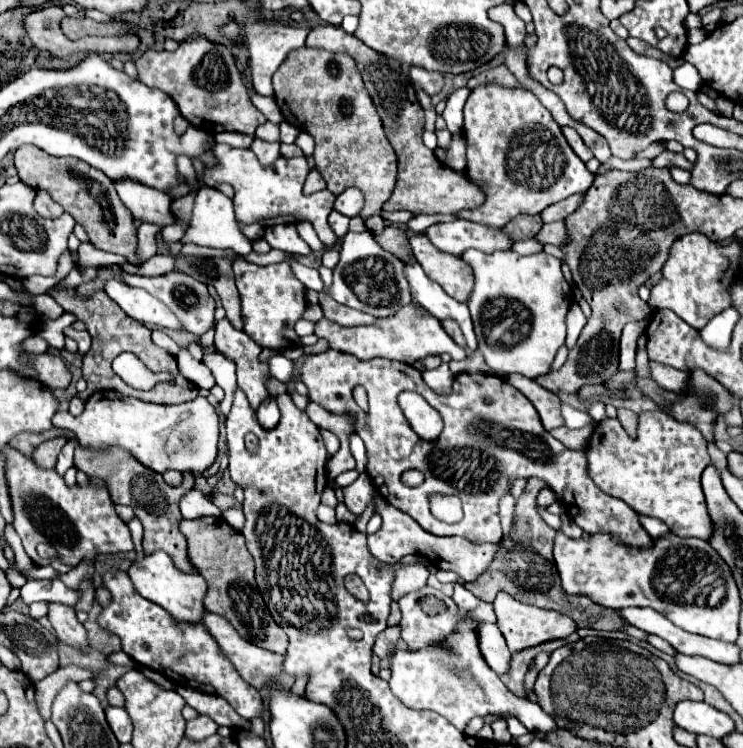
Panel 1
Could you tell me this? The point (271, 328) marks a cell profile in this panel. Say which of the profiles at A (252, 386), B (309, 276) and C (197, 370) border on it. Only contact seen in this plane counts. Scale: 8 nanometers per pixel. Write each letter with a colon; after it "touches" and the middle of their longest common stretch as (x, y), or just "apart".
A: touches (252, 338)
B: touches (298, 280)
C: apart

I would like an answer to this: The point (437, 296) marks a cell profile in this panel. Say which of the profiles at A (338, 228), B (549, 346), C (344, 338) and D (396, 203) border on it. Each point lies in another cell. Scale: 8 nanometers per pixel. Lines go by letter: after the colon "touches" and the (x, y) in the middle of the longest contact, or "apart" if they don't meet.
A: apart
B: touches (473, 325)
C: touches (427, 310)
D: apart

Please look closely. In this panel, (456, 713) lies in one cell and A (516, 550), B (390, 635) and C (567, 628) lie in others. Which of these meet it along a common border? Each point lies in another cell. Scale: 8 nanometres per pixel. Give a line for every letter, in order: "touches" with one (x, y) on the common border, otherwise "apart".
A: touches (474, 595)
B: touches (393, 648)
C: touches (494, 613)

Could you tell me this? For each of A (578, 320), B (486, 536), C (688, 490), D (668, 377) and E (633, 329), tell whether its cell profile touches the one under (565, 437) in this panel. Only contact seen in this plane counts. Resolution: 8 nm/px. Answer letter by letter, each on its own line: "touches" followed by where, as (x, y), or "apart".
A: apart
B: touches (562, 443)
C: touches (589, 437)
D: apart
E: apart

